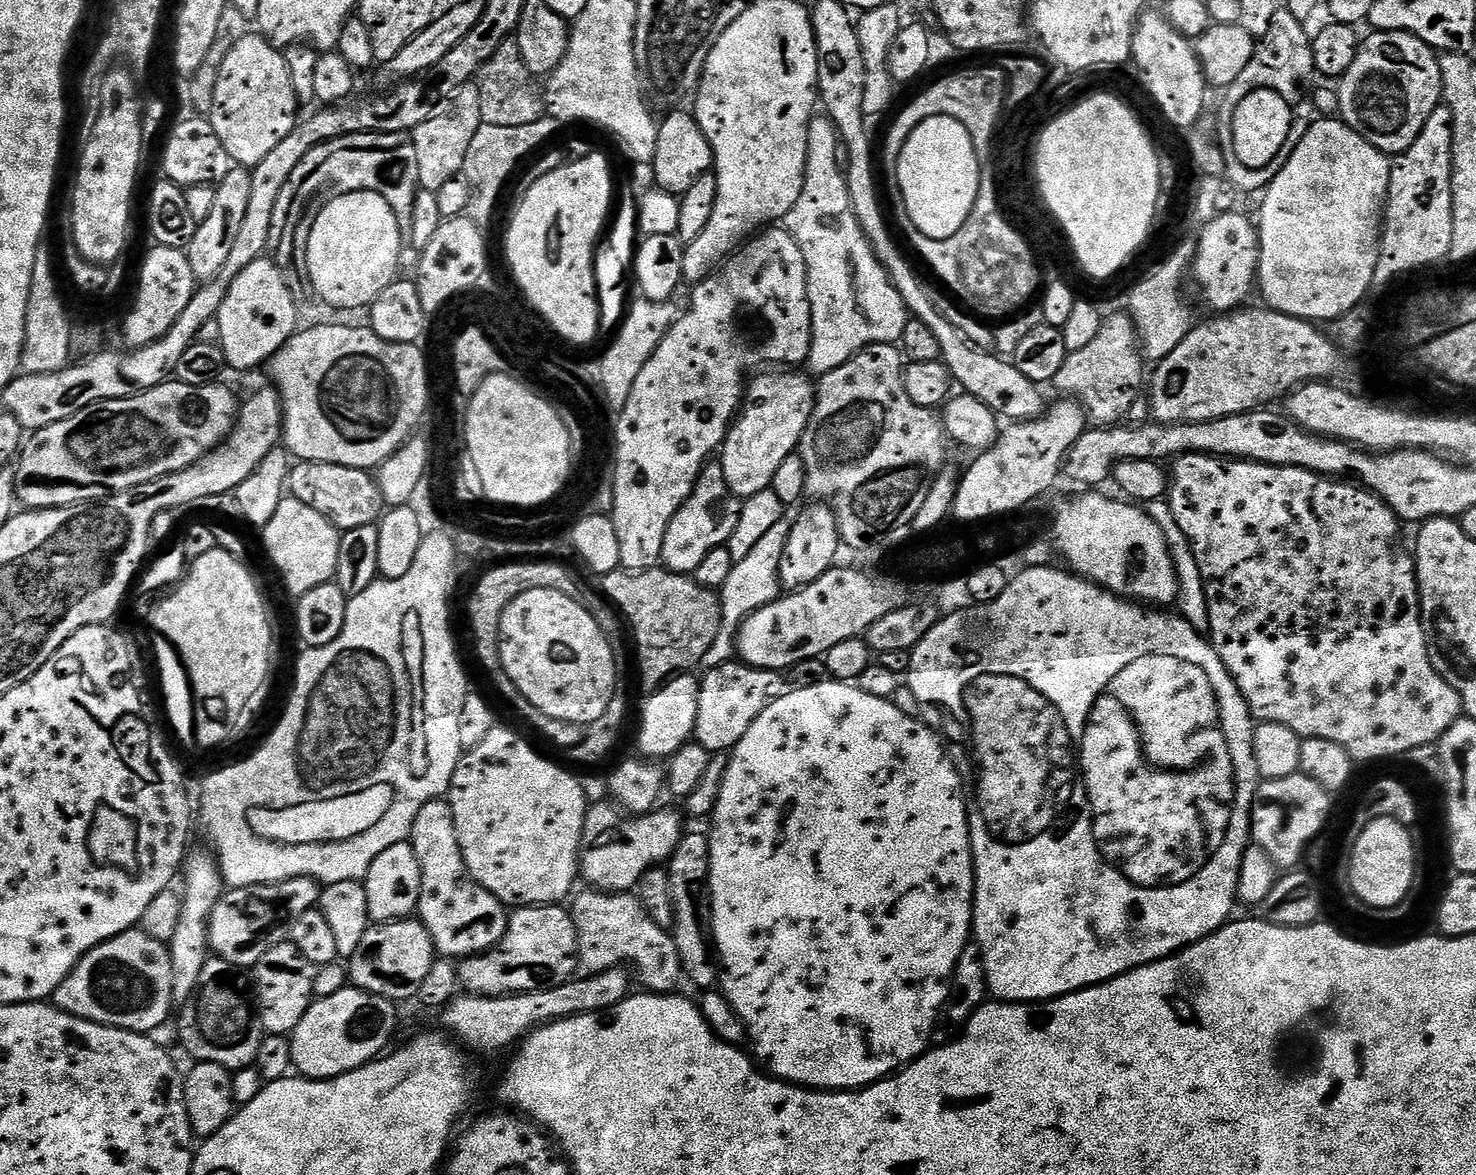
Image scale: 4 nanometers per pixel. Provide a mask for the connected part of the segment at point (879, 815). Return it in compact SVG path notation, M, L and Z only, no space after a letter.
M825 678L820 684L806 686L805 688L792 688L779 696L742 734L742 738L731 749L728 769L722 782L722 790L718 794L718 802L713 810L710 823L712 832L708 836L708 886L710 889L710 915L712 918L712 938L718 953L718 963L722 969L722 991L728 997L729 1004L740 1016L740 1021L748 1029L748 1040L752 1044L751 1051L755 1059L762 1065L763 1071L769 1076L785 1080L787 1084L799 1084L802 1088L815 1088L829 1092L850 1092L861 1088L868 1088L879 1080L885 1080L900 1069L911 1064L919 1056L929 1051L933 1043L932 1031L936 1028L936 1019L941 1019L950 995L950 981L958 958L962 958L962 950L970 943L972 936L972 895L976 889L974 866L972 865L972 839L968 829L968 802L964 794L964 783L960 780L958 770L952 765L948 757L947 747L942 743L939 735L933 732L923 719L902 714L898 706L891 700L873 698L858 690L855 683L841 683L836 679Z

